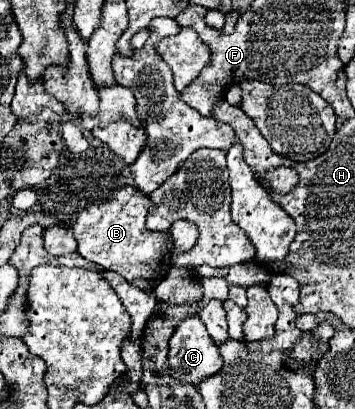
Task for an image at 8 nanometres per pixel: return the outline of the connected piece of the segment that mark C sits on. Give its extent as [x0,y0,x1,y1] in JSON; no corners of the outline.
[168,314,222,386]

